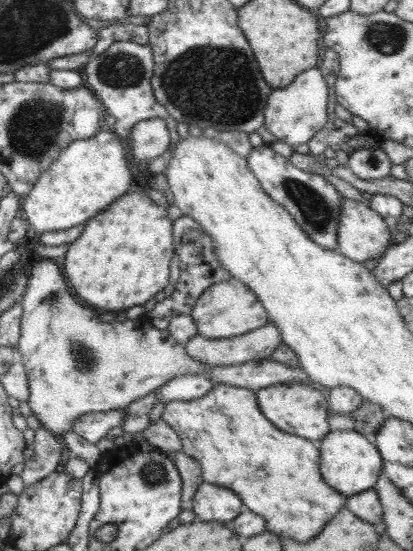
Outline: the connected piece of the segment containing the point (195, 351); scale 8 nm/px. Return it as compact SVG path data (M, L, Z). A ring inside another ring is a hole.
M270 321L261 328L225 339L209 339L197 334L184 348L195 360L214 367L268 359L281 343L280 330Z

